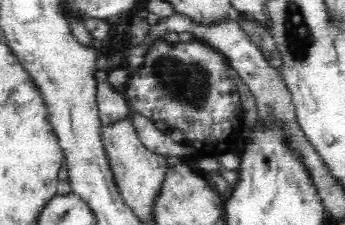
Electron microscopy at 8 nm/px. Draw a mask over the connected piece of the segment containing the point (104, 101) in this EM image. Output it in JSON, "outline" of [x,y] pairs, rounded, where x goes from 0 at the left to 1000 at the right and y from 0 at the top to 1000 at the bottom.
{"outline":[[[313,364],[278,369],[278,453],[293,551],[328,547],[377,511],[371,444]]]}

